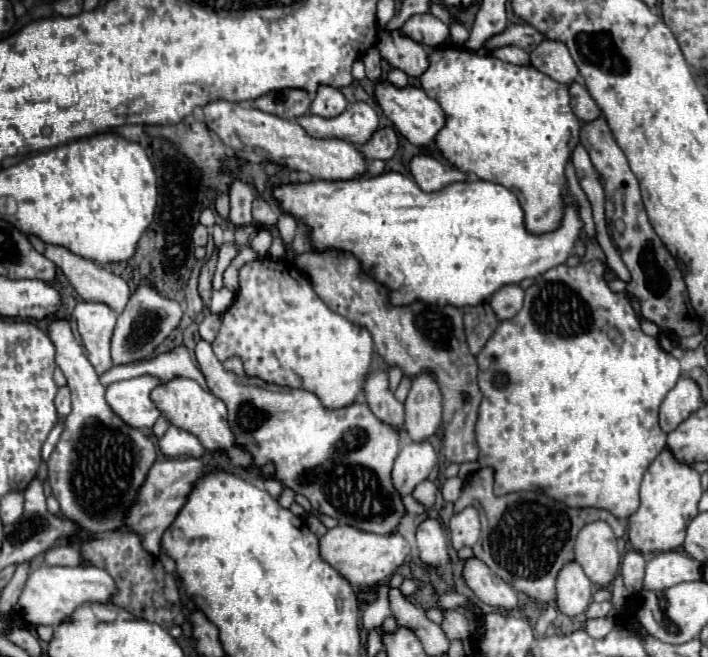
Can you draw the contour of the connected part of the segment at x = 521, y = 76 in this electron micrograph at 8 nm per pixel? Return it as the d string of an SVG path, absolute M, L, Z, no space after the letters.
M436 48L428 54L428 68L420 76L424 92L436 100L446 116L444 128L436 134L436 146L442 156L458 170L472 172L480 180L508 186L524 206L526 226L534 234L552 232L560 226L564 212L564 192L568 190L564 168L572 156L572 150L580 142L580 122L572 114L568 84L554 82L534 66L514 66L488 56L478 56L466 48Z

